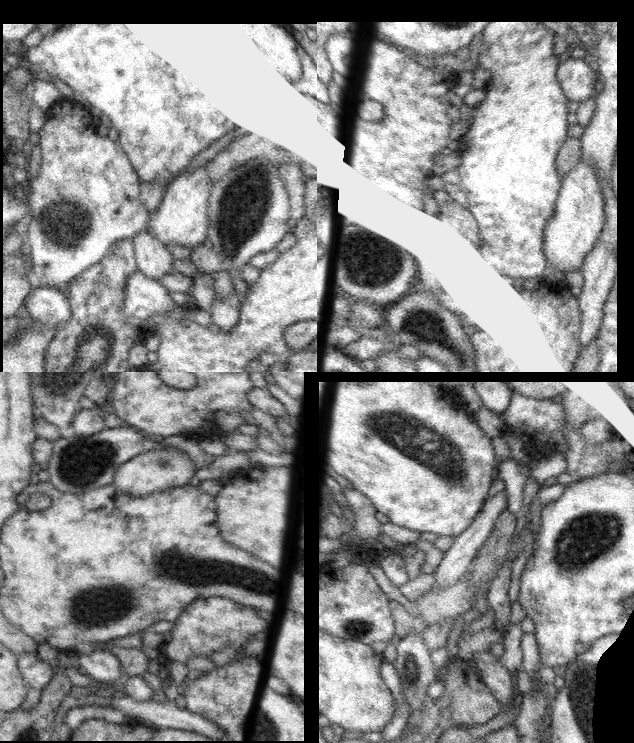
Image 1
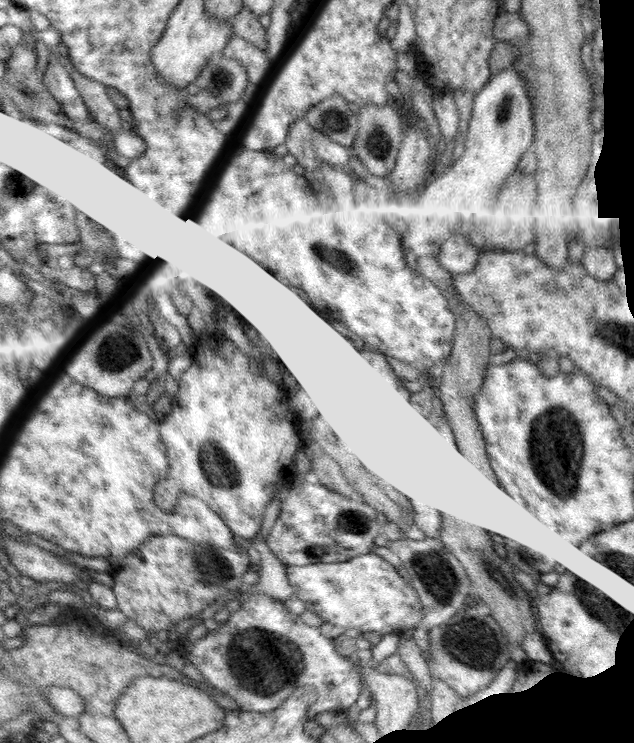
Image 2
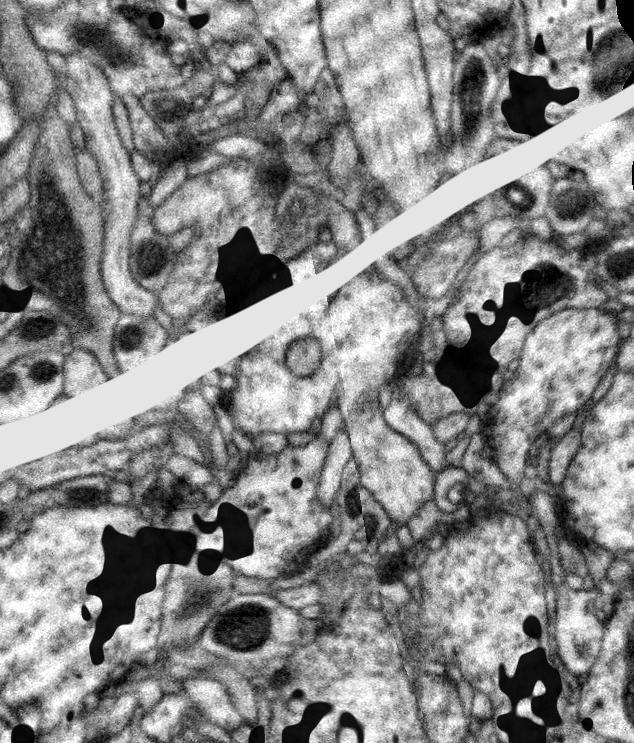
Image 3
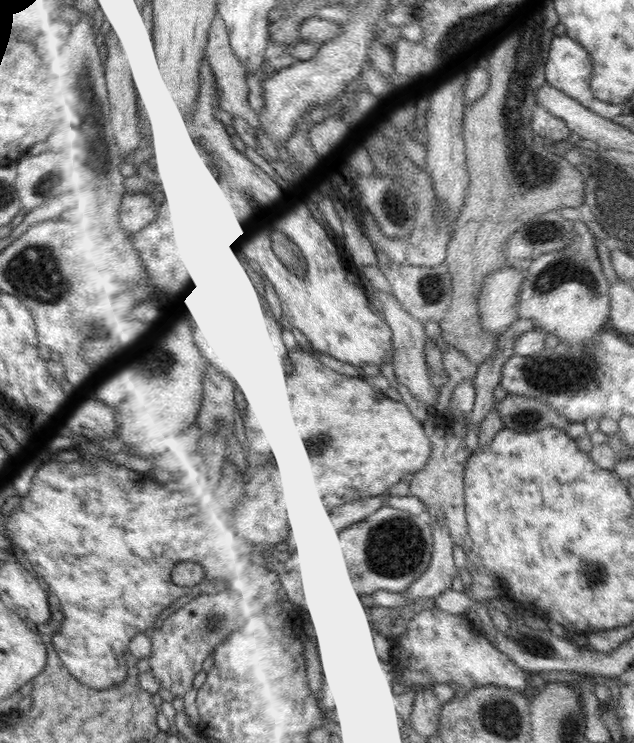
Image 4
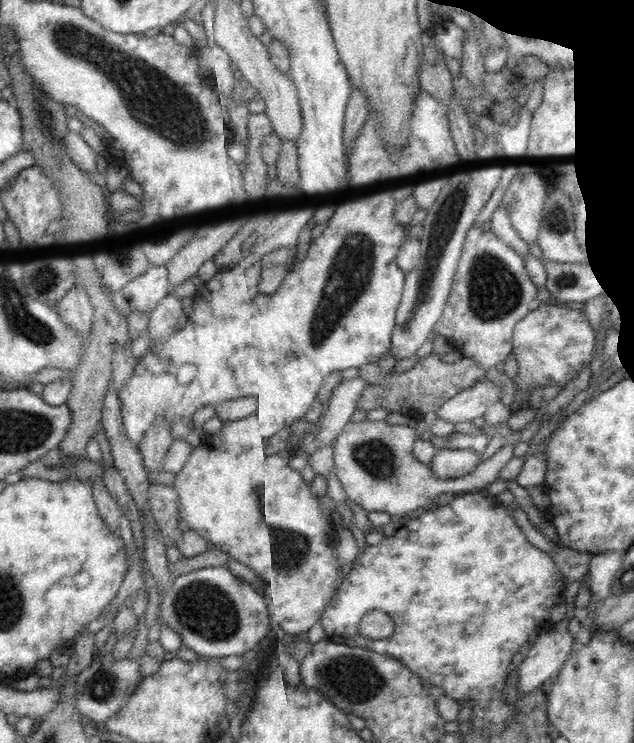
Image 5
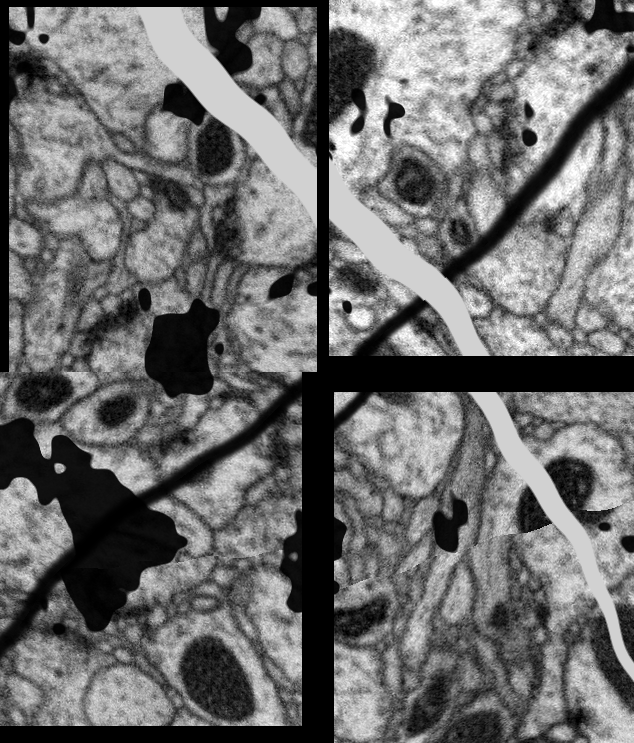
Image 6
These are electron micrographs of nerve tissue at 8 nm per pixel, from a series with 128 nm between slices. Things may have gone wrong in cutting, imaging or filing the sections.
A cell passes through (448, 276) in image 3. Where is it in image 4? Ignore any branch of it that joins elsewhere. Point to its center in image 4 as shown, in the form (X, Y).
(138, 209)

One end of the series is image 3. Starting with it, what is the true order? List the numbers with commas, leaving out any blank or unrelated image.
3, 4, 5, 2, 6, 1

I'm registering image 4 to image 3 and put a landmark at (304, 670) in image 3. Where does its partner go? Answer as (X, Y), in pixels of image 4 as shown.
(286, 605)

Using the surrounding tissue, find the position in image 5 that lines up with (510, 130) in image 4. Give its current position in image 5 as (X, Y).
(66, 219)

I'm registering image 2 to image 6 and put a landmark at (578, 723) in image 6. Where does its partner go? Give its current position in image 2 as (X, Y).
(571, 660)

